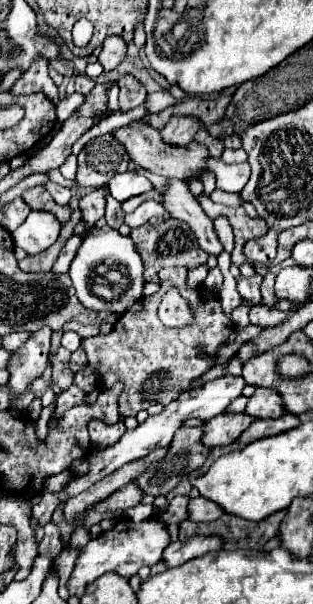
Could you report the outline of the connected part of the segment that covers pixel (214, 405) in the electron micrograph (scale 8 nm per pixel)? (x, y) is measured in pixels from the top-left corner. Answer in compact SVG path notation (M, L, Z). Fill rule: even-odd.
M222 375L222 377L218 377L218 379L212 379L212 381L204 383L202 387L194 387L194 389L182 393L176 401L172 401L170 405L166 405L164 411L162 411L160 415L148 417L148 419L146 419L144 423L140 423L134 431L126 431L126 433L122 435L122 439L120 439L116 445L112 445L112 447L108 447L108 449L104 449L104 451L94 451L92 455L88 455L90 469L88 469L86 475L74 477L74 479L66 485L66 489L64 489L60 495L54 495L54 493L44 491L40 497L34 497L34 499L30 501L30 503L32 503L32 517L36 519L38 527L44 527L46 523L50 523L50 517L52 517L54 509L58 507L58 503L60 503L62 499L68 499L68 497L74 497L74 495L82 493L84 489L92 487L96 481L104 479L108 473L120 469L124 463L130 463L130 461L134 461L134 459L140 459L140 457L148 455L150 451L154 451L156 447L170 445L170 441L172 441L172 437L174 437L174 433L176 433L176 429L180 427L182 421L186 421L186 419L190 419L190 417L196 417L196 419L200 419L200 421L208 421L208 419L212 419L212 417L224 413L224 409L242 393L244 387L246 387L246 383L244 383L244 377L242 377L242 375L240 375L240 377Z

